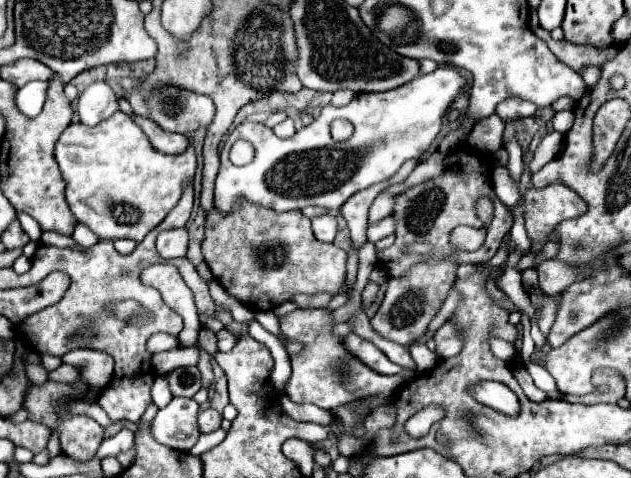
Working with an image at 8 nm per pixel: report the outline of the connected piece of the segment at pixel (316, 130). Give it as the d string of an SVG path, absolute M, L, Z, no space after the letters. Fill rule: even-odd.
M439 66L431 74L423 74L413 78L409 84L403 84L401 88L393 88L389 92L379 94L357 94L351 104L343 108L325 106L321 114L305 128L297 130L291 138L281 140L273 134L271 128L255 122L243 122L239 124L227 138L223 150L221 150L221 168L215 180L215 208L223 214L229 214L237 208L241 208L241 202L247 200L257 206L273 208L275 212L287 212L287 210L303 210L307 206L325 206L339 210L341 204L355 192L369 188L371 184L389 180L405 160L421 158L429 146L433 144L435 136L439 134L441 120L445 112L449 110L451 102L459 94L459 90L465 86L465 78L459 76L459 72L451 66ZM335 118L353 118L353 124L357 126L357 132L347 142L335 142L329 134L329 126ZM235 140L249 140L255 146L255 160L247 166L233 166L229 162L229 148Z

